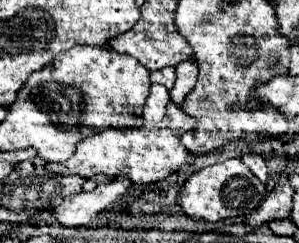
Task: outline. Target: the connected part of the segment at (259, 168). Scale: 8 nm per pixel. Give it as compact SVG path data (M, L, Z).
M245 153L245 155L241 157L241 161L243 161L263 183L267 183L267 179L269 179L269 175L267 175L267 165L265 165L265 159L263 159L259 153Z

